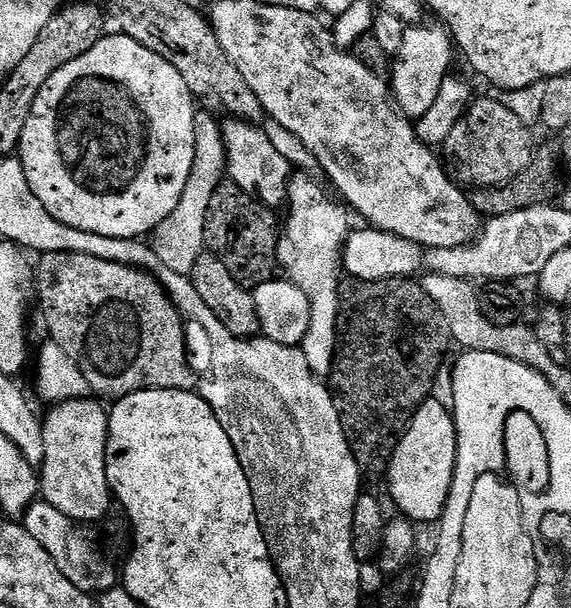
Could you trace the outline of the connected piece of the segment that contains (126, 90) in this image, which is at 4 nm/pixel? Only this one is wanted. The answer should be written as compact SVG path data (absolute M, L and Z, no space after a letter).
M122 34L104 35L98 40L81 58L73 58L65 66L61 66L41 86L37 98L33 102L33 108L29 118L25 122L25 130L21 130L17 158L23 164L25 178L37 198L41 198L41 206L57 218L57 222L65 222L65 226L73 226L73 230L89 230L89 234L105 234L105 238L125 238L133 240L146 237L155 231L169 214L177 208L177 202L181 202L181 194L185 190L185 182L189 180L192 170L193 158L195 157L195 113L197 101L191 95L189 86L185 86L185 78L161 58L161 54L153 54L153 50L145 50L141 42L133 42L133 38Z

